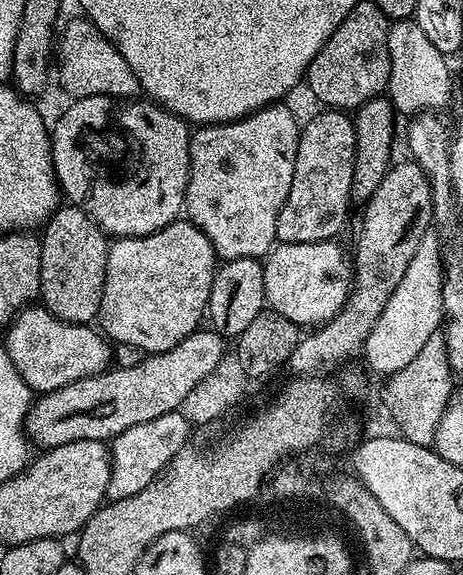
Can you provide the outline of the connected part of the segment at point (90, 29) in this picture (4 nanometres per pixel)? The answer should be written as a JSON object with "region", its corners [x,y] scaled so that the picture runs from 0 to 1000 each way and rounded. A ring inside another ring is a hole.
{"region":[[[164,28],[130,57],[123,106],[127,104],[127,143],[153,170],[186,170],[201,165],[231,165],[255,174],[274,174],[298,165],[302,150],[287,120],[274,104],[218,52],[205,49],[199,37],[181,28]]]}

